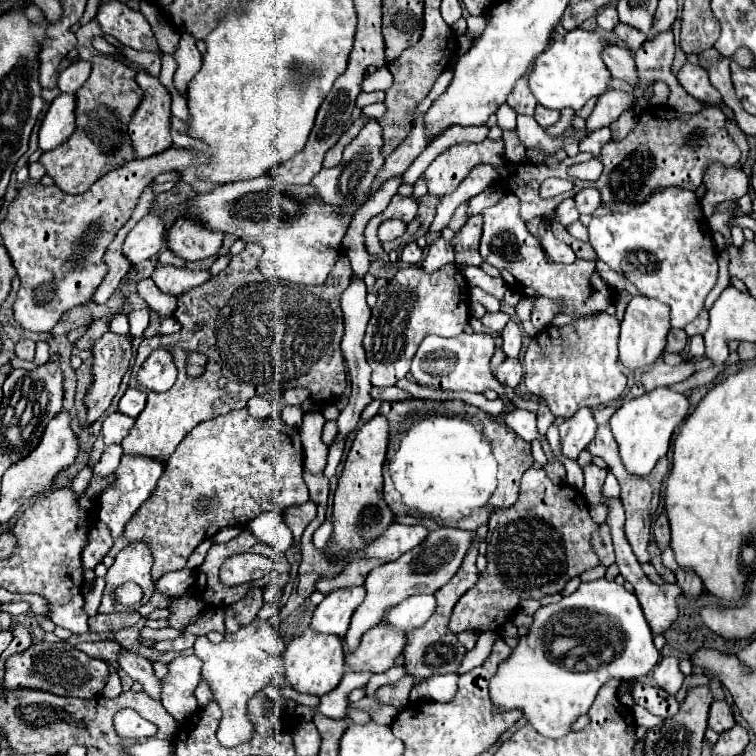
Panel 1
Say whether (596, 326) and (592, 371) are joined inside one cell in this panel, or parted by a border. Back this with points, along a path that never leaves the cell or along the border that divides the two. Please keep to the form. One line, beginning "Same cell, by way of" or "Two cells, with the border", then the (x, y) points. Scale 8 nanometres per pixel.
Same cell, by way of (601, 349)

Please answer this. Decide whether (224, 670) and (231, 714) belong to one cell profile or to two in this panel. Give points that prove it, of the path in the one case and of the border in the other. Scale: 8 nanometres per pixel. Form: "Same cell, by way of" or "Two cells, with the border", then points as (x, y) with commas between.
Same cell, by way of (241, 710)

